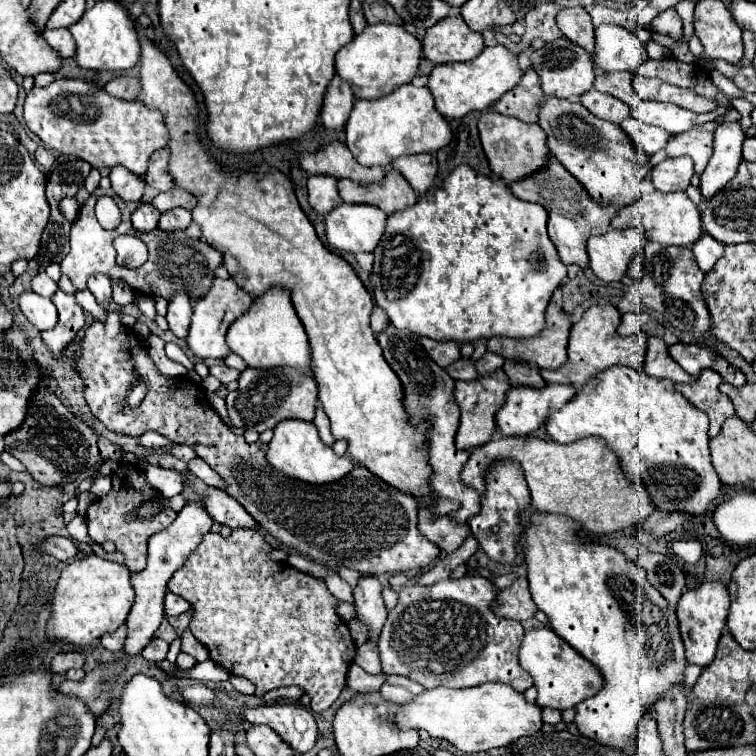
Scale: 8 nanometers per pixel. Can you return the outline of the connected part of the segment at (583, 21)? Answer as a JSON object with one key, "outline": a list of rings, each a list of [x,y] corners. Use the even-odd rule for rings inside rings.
{"outline":[[[564,7],[556,21],[570,41],[576,41],[590,57],[594,57],[594,25],[584,7]]]}

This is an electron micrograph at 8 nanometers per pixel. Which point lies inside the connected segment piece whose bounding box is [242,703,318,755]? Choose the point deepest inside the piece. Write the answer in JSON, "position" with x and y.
{"position":[293,723]}

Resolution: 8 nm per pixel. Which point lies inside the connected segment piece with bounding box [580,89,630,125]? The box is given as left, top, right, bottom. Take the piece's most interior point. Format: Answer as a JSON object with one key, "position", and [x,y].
{"position":[604,106]}

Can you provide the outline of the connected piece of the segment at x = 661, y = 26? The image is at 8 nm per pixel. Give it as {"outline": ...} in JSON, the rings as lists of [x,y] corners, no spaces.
{"outline":[[[666,9],[662,11],[654,21],[652,21],[652,27],[662,33],[662,35],[668,35],[672,37],[674,41],[678,41],[682,37],[682,19],[680,15],[676,13],[676,9]]]}

